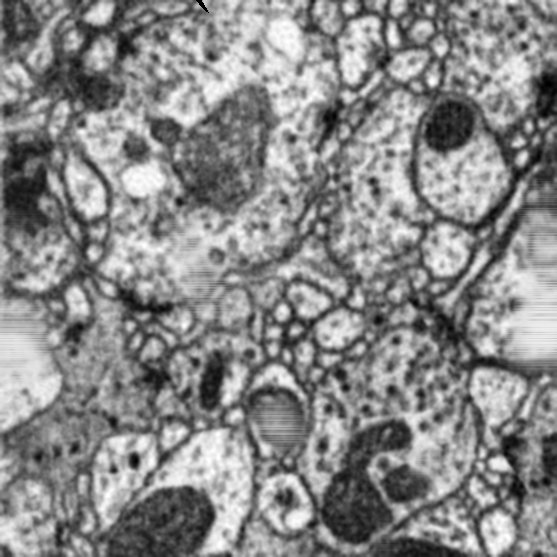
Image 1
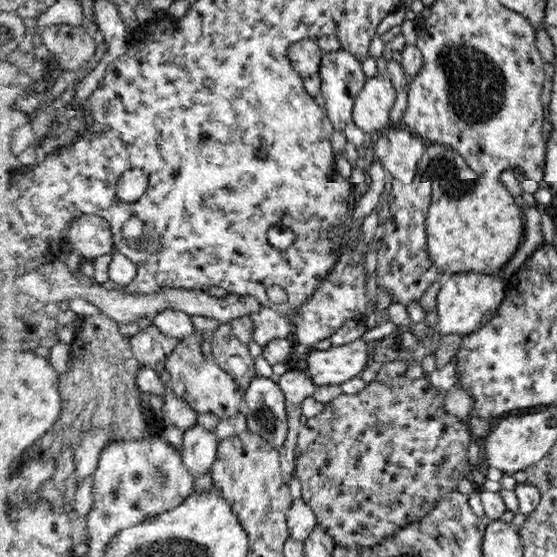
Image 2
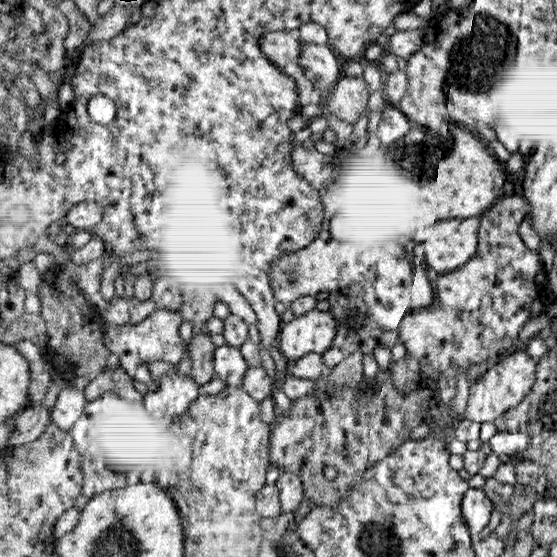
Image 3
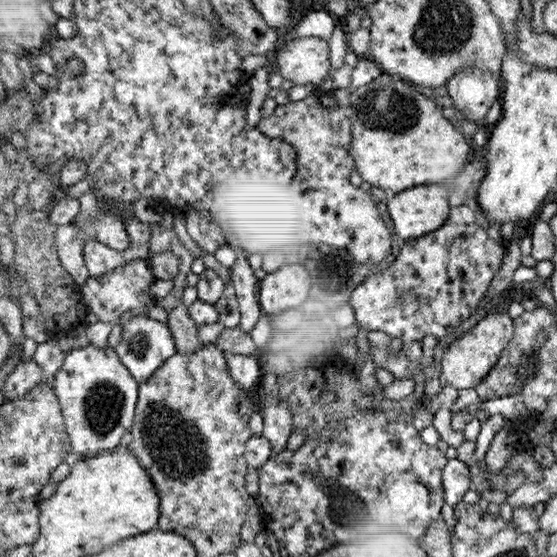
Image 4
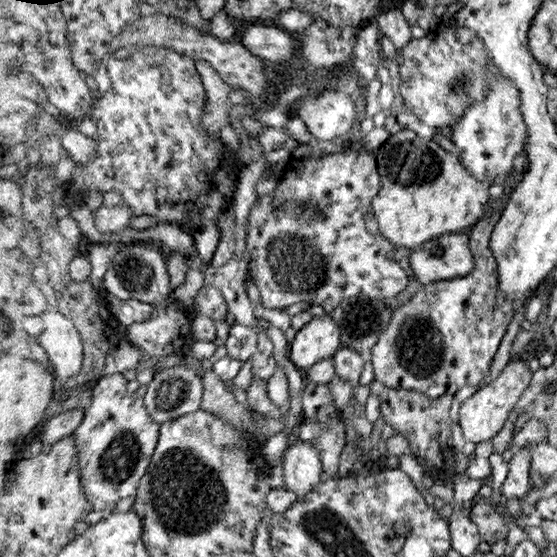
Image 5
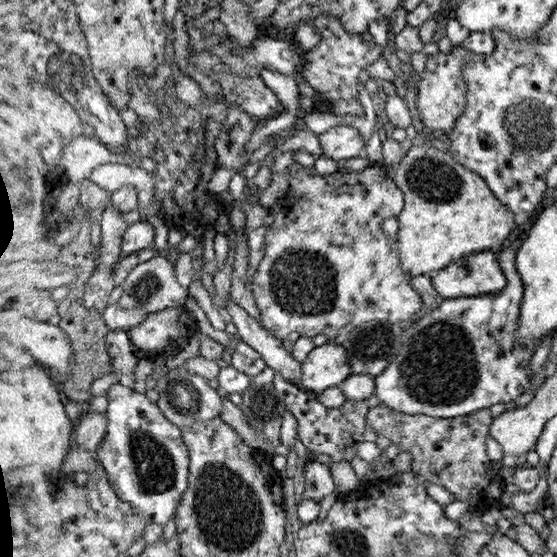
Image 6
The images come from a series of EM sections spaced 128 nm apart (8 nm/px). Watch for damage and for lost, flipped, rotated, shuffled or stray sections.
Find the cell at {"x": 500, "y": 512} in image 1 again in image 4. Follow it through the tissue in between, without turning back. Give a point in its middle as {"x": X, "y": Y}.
{"x": 457, "y": 478}

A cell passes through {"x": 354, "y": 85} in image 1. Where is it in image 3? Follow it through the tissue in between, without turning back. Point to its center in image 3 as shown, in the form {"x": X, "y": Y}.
{"x": 321, "y": 65}

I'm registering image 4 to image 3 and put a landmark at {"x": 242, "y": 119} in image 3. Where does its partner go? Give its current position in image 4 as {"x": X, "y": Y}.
{"x": 218, "y": 74}

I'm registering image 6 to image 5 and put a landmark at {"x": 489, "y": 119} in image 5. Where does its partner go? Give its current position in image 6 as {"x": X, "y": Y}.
{"x": 517, "y": 128}

